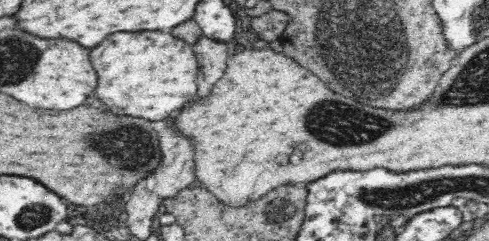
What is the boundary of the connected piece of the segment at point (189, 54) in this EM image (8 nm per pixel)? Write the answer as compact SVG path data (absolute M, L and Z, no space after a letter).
M166 32L110 34L100 46L90 52L98 70L96 98L118 116L164 120L196 94L198 62L192 48Z

